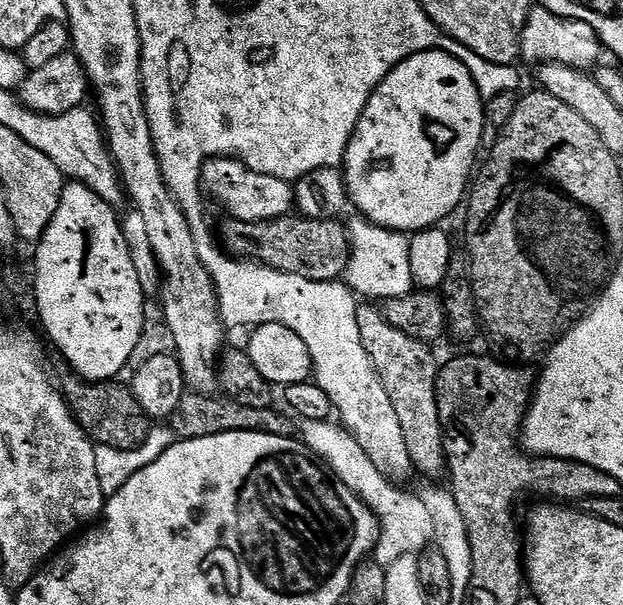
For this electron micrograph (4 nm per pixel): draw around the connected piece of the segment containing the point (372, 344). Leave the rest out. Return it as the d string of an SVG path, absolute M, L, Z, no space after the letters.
M361 303L356 309L358 334L366 354L371 356L374 370L380 376L382 386L398 414L402 426L402 438L406 438L406 450L417 473L436 476L445 471L444 432L440 429L440 415L436 401L436 377L438 363L428 353L429 345L403 333L383 316L381 309Z

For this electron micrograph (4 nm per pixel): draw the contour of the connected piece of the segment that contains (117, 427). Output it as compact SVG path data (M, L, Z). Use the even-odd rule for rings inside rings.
M68 374L62 383L64 399L72 409L73 416L80 424L80 429L88 435L88 439L97 445L116 448L134 448L144 439L150 427L149 417L143 415L136 399L127 387L120 382L93 382L75 374Z

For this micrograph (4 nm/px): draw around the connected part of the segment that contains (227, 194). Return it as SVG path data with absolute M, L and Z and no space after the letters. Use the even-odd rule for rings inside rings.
M214 156L204 162L200 172L203 191L228 208L227 215L234 220L260 222L289 215L294 208L294 188L283 176L258 174L231 156Z

